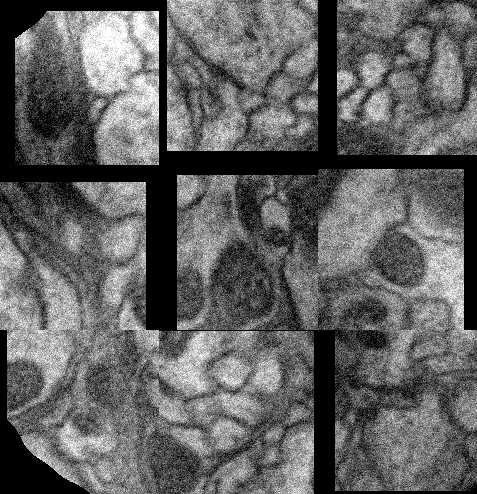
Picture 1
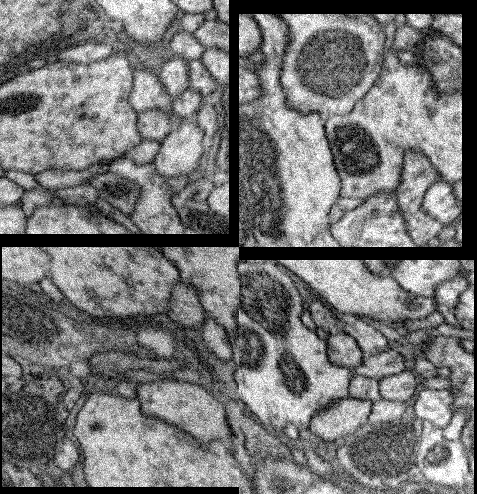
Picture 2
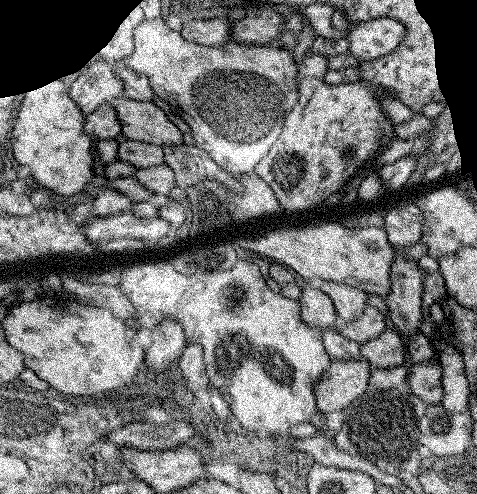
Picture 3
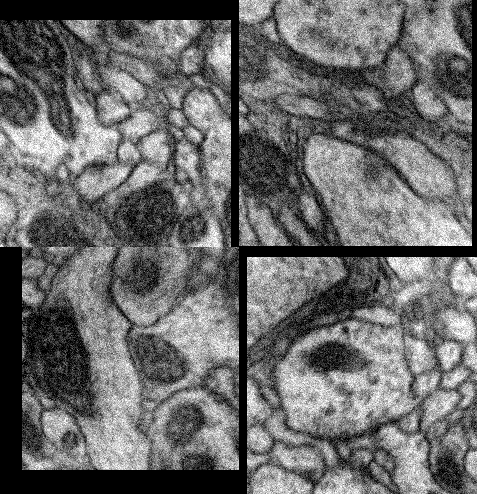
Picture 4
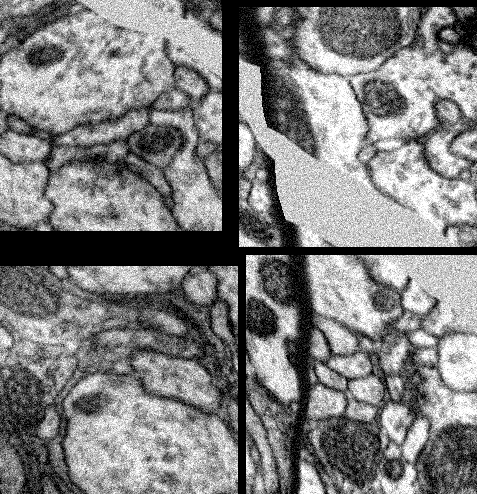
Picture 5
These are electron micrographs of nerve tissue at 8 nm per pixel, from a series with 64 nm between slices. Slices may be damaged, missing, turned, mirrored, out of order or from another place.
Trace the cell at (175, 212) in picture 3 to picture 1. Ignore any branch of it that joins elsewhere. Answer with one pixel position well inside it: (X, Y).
(301, 130)

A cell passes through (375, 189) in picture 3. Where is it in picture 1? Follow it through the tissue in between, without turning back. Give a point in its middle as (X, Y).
(465, 341)

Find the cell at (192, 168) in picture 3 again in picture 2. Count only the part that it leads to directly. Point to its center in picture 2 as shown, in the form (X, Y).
(243, 81)

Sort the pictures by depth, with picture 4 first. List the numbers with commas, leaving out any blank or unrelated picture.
4, 1, 2, 5, 3

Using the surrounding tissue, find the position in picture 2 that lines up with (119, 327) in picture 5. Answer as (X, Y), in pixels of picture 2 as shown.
(120, 348)

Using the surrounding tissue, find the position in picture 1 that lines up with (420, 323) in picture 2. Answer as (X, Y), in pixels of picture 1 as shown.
(340, 399)

